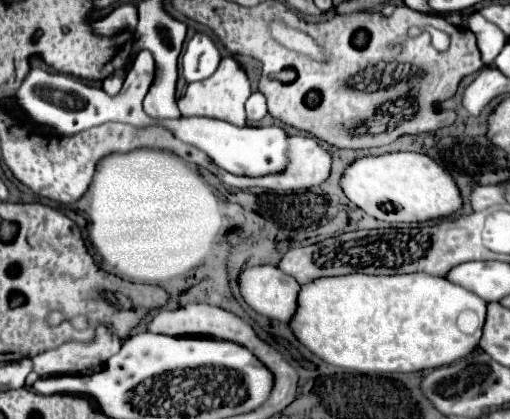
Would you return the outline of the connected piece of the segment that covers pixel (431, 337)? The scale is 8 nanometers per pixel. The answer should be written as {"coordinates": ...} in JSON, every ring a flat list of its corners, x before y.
{"coordinates":[[410,273,410,275,342,275,342,277,322,277,308,285,302,285,298,295,298,311,290,321,294,335,322,361,348,367,358,373,412,373,448,365,460,357,472,353,480,343,480,333,464,335,456,327,456,317,464,309,478,313,480,323,484,325,486,301,476,293,448,281,446,277,432,277,428,273]]}

